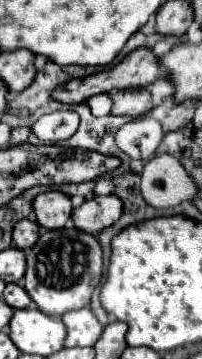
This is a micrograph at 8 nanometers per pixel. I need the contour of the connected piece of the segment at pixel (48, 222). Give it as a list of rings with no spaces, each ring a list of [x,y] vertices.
[[[49,190],[33,202],[33,212],[35,220],[45,228],[45,230],[57,230],[67,224],[73,212],[71,198],[59,190]]]

